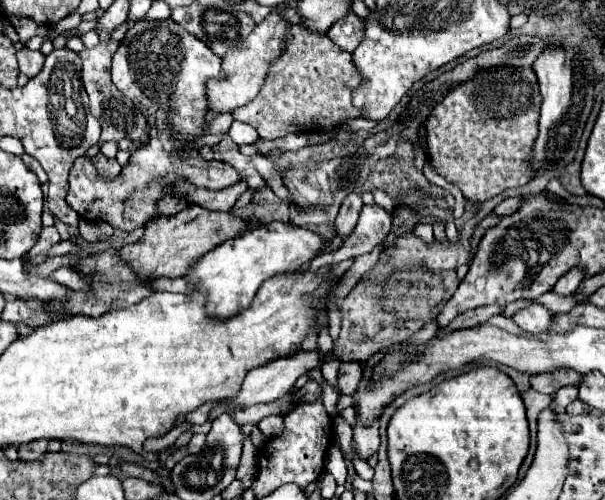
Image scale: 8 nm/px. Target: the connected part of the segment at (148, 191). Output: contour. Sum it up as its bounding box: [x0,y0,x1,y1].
[66,19,246,231]

